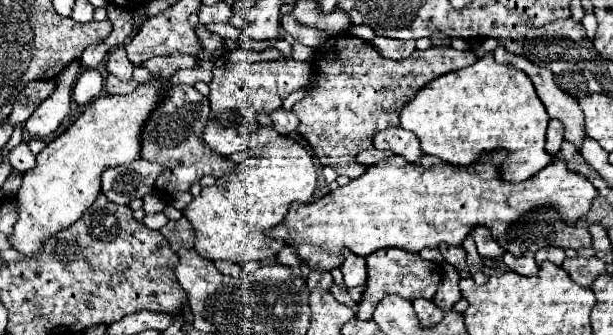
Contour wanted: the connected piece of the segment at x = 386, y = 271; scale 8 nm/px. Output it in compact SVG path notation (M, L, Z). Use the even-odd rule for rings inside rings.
M381 249L377 253L371 253L367 257L367 269L369 269L369 279L367 279L367 291L359 301L359 319L371 319L377 303L385 295L399 295L403 299L413 297L433 297L437 291L437 285L441 281L441 265L435 261L425 261L417 253L405 253L405 249Z

